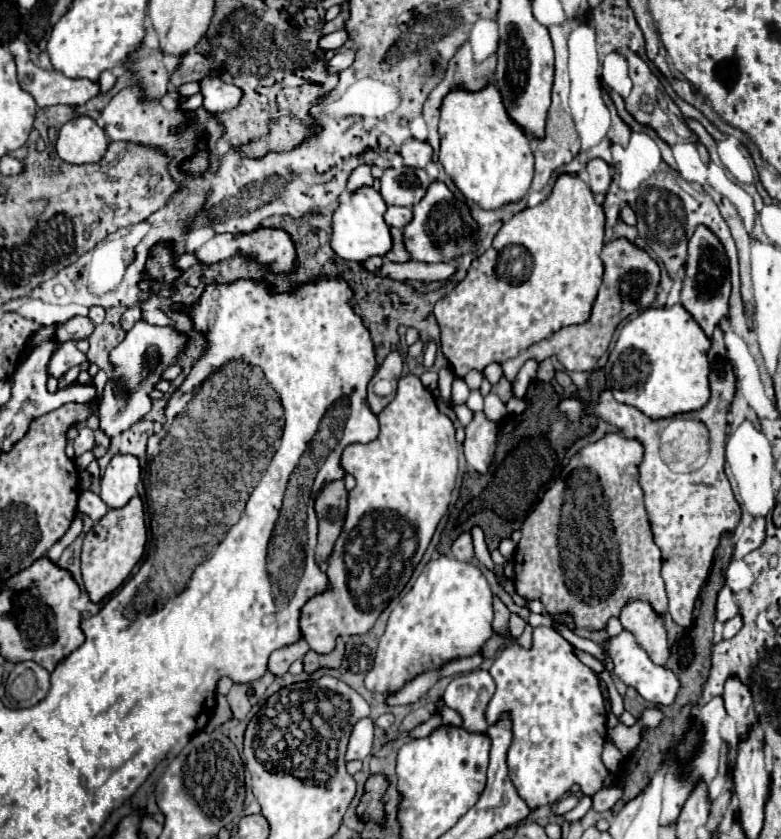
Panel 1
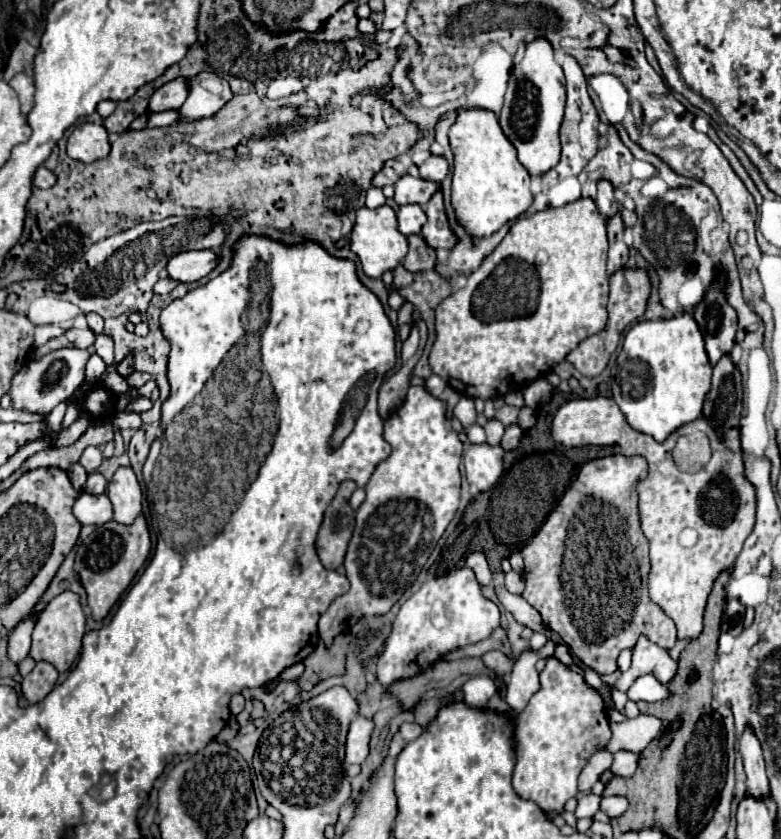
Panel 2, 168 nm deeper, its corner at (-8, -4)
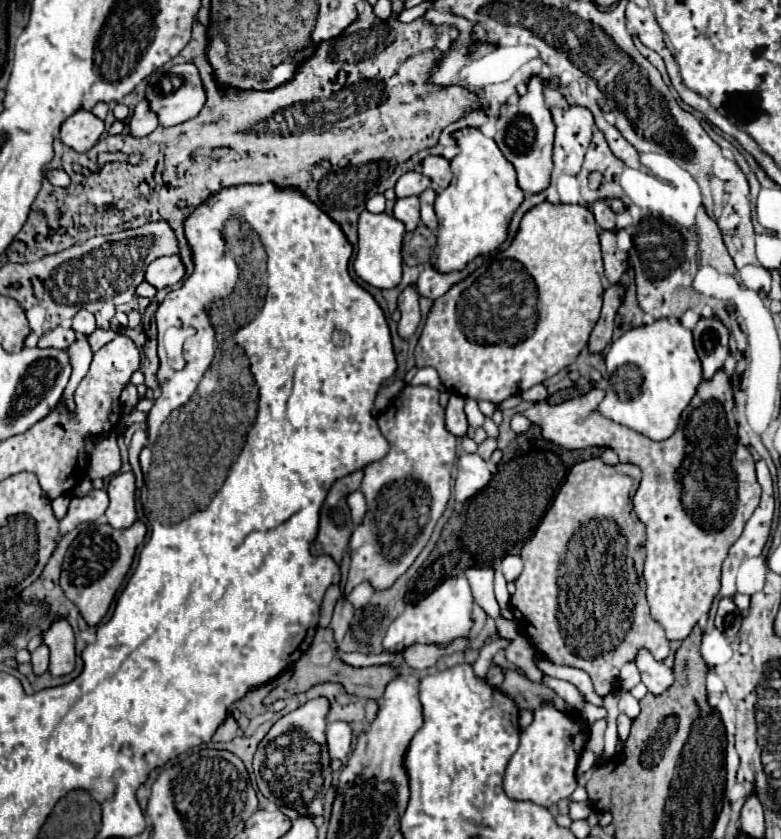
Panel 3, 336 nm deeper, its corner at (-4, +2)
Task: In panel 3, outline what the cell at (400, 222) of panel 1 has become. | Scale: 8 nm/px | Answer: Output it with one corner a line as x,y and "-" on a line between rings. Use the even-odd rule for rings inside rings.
418,197
398,199
394,205
394,217
406,225
406,231
414,231
420,225
420,203

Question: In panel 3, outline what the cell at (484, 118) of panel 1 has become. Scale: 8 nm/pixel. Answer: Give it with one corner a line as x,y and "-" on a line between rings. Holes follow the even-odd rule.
478,129
454,133
460,153
452,159
452,183
438,193
438,253
434,267
438,273
462,271
478,255
496,251
508,237
508,225
514,211
524,201
524,193
516,183
514,167
504,159
492,139
486,139

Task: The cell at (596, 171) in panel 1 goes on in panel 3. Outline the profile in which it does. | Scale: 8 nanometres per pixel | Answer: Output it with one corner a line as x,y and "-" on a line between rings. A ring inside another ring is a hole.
596,201
592,205
592,213
594,213
594,219
596,223
606,229
606,231
614,231
616,233
616,225
614,225
614,211
606,205
606,201

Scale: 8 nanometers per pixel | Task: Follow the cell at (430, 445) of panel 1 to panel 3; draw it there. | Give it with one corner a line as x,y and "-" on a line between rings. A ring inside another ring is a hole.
406,385
378,417
378,427
390,451
364,469
360,491
366,497
368,511
364,523
354,529
350,539
352,563
346,593
362,581
370,581
374,589
390,587
424,549
450,499
450,471
456,461
456,437
444,425
438,389

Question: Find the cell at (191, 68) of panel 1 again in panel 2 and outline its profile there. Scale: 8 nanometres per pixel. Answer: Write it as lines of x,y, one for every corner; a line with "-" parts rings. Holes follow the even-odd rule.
176,77
170,83
156,89
150,99
150,111
160,113
166,109
178,109
186,101
186,77

